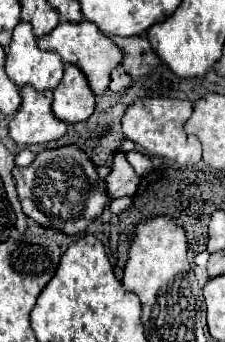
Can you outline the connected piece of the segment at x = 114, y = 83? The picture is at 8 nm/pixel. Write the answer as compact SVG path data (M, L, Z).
M118 65L112 73L110 73L110 89L112 91L124 91L126 87L132 85L130 75L122 69L122 65Z

